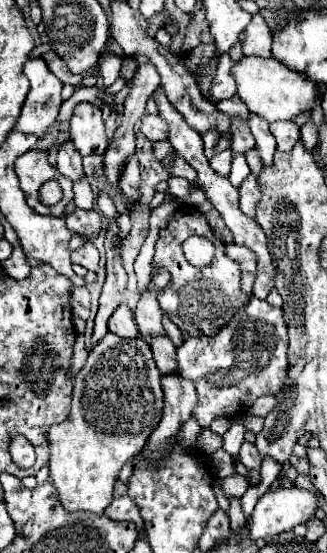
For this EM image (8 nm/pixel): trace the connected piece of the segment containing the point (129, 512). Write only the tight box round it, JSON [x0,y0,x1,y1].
[104,482,144,530]

